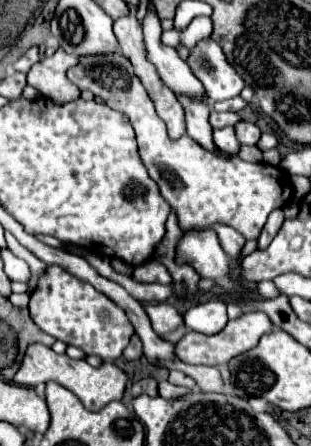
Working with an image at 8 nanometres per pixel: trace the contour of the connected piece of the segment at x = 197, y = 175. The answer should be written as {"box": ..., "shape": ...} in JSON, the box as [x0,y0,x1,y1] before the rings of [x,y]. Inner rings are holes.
{"box":[67,52,291,240],"shape":[[[121,52],[85,56],[77,66],[67,70],[67,78],[79,90],[91,90],[109,108],[125,112],[131,118],[141,162],[177,214],[177,222],[183,232],[225,224],[243,234],[245,240],[257,238],[267,222],[267,216],[273,210],[283,208],[291,198],[291,182],[277,166],[263,162],[251,164],[241,160],[237,154],[205,150],[189,136],[171,140],[141,78],[133,72],[133,64]]]}

